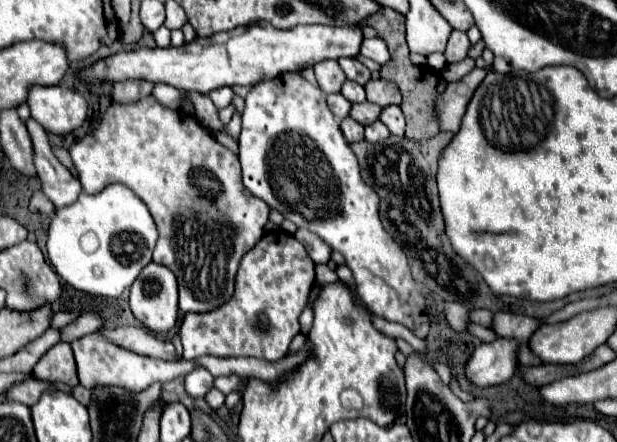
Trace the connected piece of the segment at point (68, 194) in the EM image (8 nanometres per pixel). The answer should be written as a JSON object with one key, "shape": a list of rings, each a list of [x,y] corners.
{"shape":[[[29,118],[25,124],[33,140],[35,168],[41,180],[43,194],[53,202],[57,210],[65,208],[67,204],[73,204],[81,194],[79,180],[73,178],[73,174],[53,156],[51,146],[47,142],[47,132],[41,128],[41,124],[37,124],[33,118]]]}

